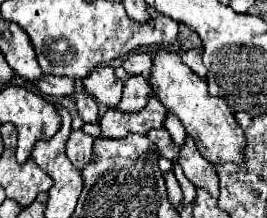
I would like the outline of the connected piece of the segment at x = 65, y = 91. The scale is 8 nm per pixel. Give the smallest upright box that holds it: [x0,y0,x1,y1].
[34,76,76,96]

